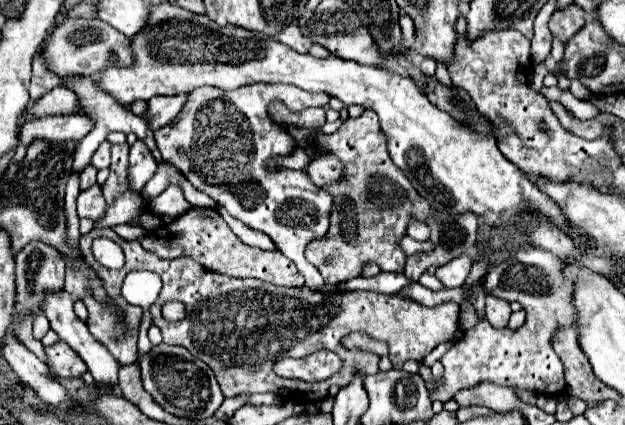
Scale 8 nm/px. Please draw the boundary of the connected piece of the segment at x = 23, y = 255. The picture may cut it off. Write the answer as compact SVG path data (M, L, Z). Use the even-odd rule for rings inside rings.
M40 242L26 244L16 254L16 314L26 316L38 316L42 312L42 302L48 292L58 292L64 288L64 258L56 248Z

